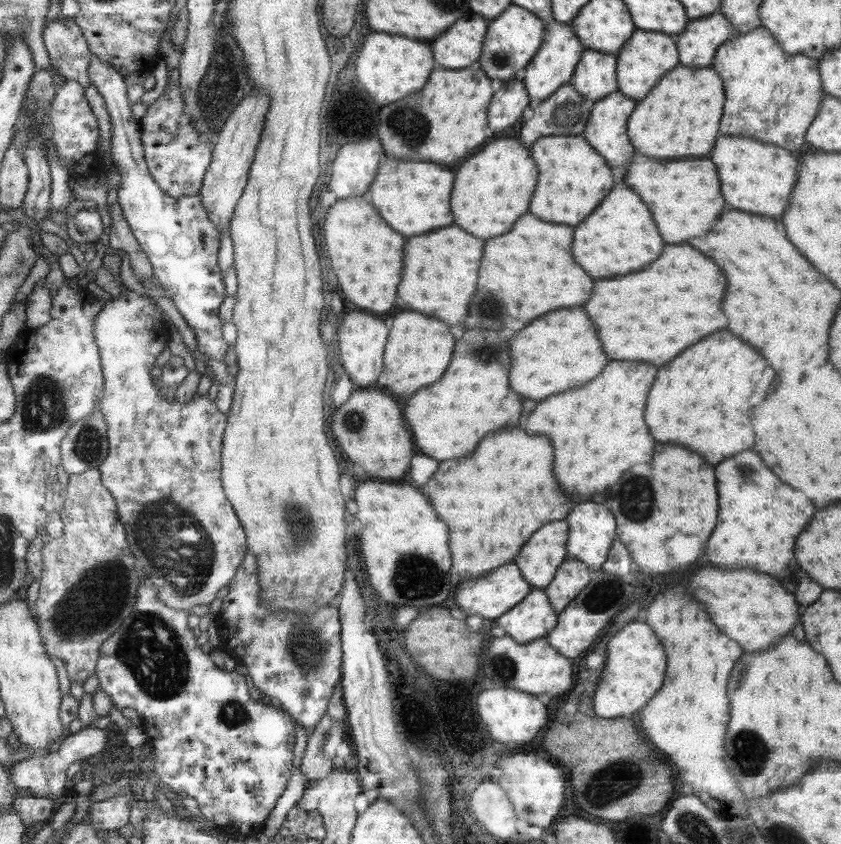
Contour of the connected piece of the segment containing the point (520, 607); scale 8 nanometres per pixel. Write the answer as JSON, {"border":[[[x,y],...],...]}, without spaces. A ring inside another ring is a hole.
{"border":[[[536,587],[523,601],[496,619],[496,624],[504,629],[506,635],[519,643],[546,637],[558,622],[558,612],[551,605],[547,591]]]}

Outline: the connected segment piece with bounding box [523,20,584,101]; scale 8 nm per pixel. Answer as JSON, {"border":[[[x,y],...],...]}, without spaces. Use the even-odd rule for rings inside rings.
{"border":[[[551,20],[544,33],[543,45],[526,68],[526,77],[523,82],[528,87],[528,94],[531,94],[532,98],[543,101],[551,97],[562,84],[570,82],[574,69],[578,68],[578,64],[582,60],[582,50],[584,50],[584,46],[580,44],[580,39],[571,29],[570,24]]]}

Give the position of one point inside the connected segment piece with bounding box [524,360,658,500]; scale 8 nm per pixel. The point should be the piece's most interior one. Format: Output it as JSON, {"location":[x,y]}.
{"location":[599,429]}

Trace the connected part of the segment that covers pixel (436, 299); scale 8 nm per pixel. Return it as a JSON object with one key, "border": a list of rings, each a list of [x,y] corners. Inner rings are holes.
{"border":[[[446,226],[430,234],[412,236],[404,246],[404,278],[396,306],[416,310],[432,318],[444,318],[450,326],[460,326],[468,312],[468,302],[478,282],[478,268],[484,240],[466,234],[458,226]]]}

